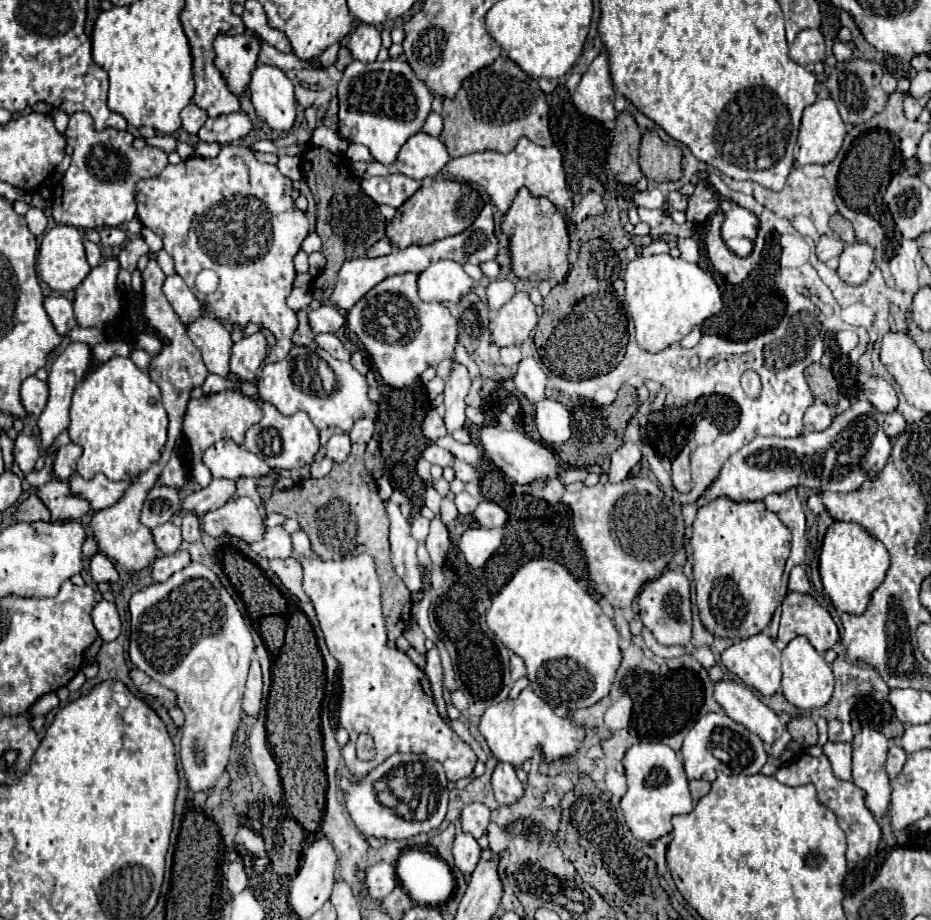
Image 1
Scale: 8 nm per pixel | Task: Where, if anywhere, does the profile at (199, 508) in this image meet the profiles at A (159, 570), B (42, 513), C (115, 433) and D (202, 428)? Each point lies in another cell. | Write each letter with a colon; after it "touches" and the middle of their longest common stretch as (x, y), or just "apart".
A: apart
B: apart
C: apart
D: apart

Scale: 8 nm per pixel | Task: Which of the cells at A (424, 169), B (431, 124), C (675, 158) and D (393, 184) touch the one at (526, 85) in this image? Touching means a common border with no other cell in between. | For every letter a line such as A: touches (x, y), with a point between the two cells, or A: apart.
A: touches (445, 146)
B: touches (442, 124)
C: apart
D: apart

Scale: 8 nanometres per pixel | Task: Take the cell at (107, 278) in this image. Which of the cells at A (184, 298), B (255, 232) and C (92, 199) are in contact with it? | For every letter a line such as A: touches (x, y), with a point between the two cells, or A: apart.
A: apart
B: apart
C: apart

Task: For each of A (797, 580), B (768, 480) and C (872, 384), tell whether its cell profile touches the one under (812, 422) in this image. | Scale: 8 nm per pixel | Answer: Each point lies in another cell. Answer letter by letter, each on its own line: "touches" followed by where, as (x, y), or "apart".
A: apart
B: touches (820, 430)
C: apart

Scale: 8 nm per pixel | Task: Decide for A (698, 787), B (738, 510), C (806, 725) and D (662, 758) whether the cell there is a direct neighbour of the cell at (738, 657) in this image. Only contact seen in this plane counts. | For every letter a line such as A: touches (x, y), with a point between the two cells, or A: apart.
A: apart
B: touches (750, 636)
C: apart
D: apart

